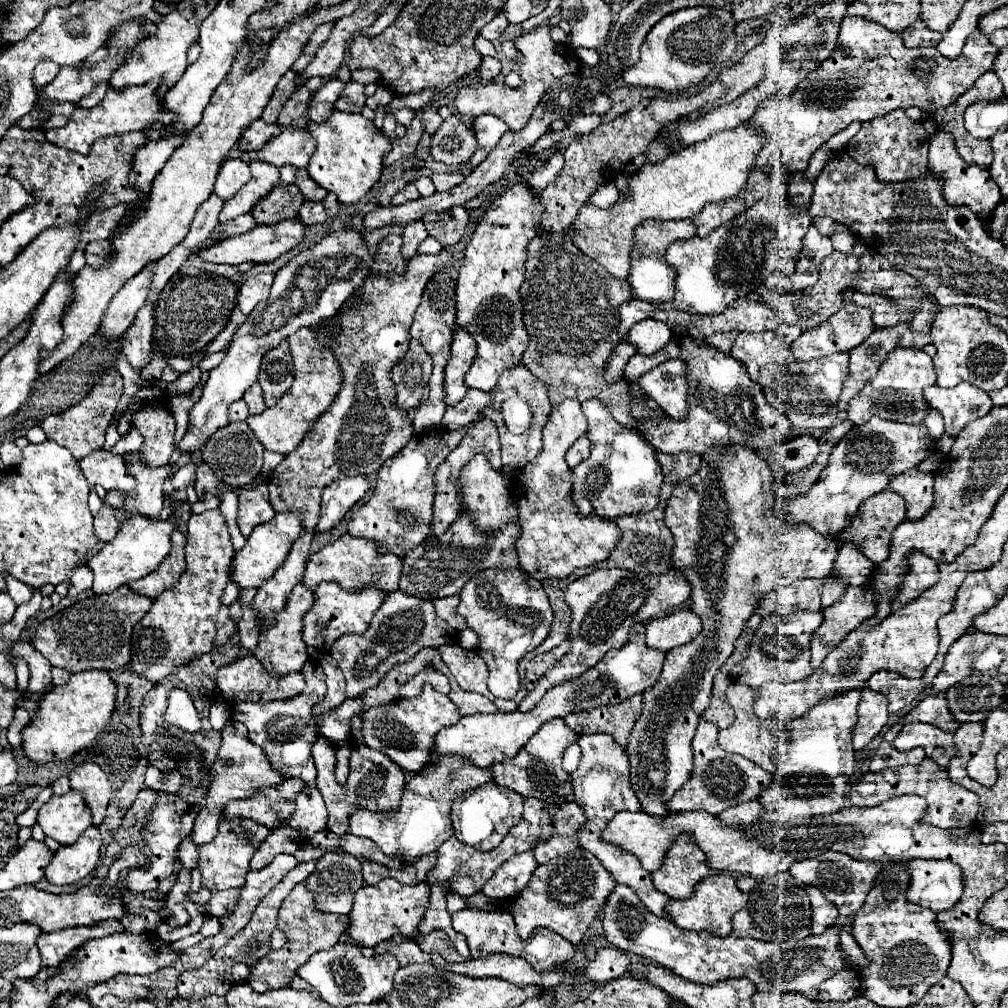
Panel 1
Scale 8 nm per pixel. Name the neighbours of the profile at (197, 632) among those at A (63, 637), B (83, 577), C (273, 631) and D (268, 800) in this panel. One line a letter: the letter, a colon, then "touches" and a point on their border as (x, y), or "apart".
A: touches (131, 632)
B: apart
C: apart
D: apart

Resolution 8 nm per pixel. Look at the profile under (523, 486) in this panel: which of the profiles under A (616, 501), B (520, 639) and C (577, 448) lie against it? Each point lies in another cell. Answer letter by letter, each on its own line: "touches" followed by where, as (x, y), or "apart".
A: touches (576, 503)
B: touches (530, 575)
C: touches (568, 449)

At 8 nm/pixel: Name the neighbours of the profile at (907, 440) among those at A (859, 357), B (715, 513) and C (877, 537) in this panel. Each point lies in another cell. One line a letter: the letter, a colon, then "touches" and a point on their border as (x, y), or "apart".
A: apart
B: touches (815, 531)
C: touches (857, 512)

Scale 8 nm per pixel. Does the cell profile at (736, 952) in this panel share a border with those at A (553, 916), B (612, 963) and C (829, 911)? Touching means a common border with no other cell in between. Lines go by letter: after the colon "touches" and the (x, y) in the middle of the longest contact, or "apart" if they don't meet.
A: touches (606, 900)
B: touches (621, 949)
C: touches (825, 928)

